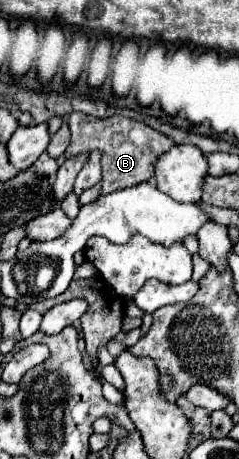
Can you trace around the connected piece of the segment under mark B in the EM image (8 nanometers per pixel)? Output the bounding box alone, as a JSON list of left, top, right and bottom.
[64,113,174,195]

